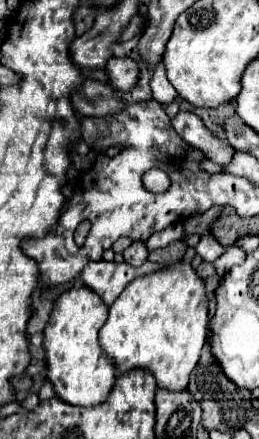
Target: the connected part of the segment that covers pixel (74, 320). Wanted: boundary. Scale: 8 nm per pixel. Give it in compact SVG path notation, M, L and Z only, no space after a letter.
M76 286L60 294L54 302L50 320L44 328L44 350L48 364L48 380L54 384L56 394L76 406L96 406L106 400L116 380L116 364L104 354L98 330L108 318L108 306L102 298L88 290L88 286Z

